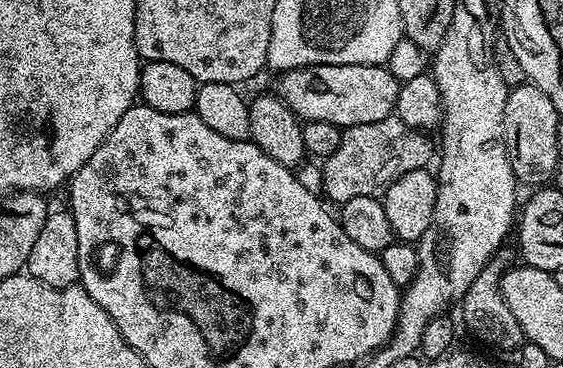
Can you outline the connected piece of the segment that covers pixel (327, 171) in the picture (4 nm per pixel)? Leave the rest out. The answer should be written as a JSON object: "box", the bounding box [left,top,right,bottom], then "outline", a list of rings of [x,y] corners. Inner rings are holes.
{"box":[323,115,435,206],"outline":[[[396,115],[388,117],[387,119],[379,119],[379,123],[359,123],[358,125],[350,125],[344,130],[339,139],[339,147],[336,147],[335,153],[330,157],[324,158],[323,161],[323,193],[330,202],[334,201],[338,206],[343,203],[347,203],[347,199],[360,199],[362,195],[368,197],[381,197],[387,191],[387,187],[391,187],[391,183],[395,183],[395,179],[399,179],[403,175],[407,175],[407,171],[419,171],[426,168],[430,163],[429,160],[434,160],[435,157],[435,145],[428,141],[426,134],[419,129],[412,129],[403,124],[403,122],[396,117]]]}

